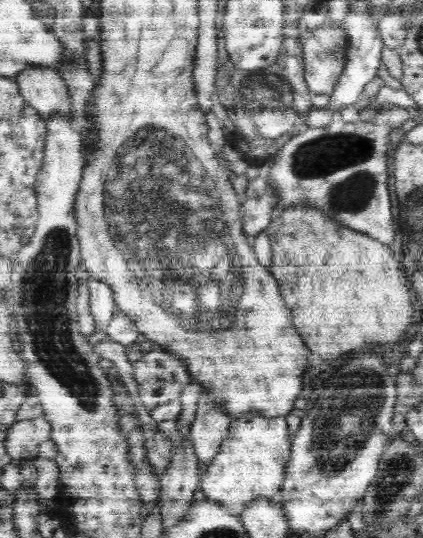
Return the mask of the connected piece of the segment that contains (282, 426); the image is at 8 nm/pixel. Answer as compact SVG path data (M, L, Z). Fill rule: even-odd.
M242 416L231 419L228 436L222 441L218 454L206 465L199 488L205 496L226 505L240 516L244 507L257 498L274 498L284 482L286 466L291 457L292 435L285 416Z

